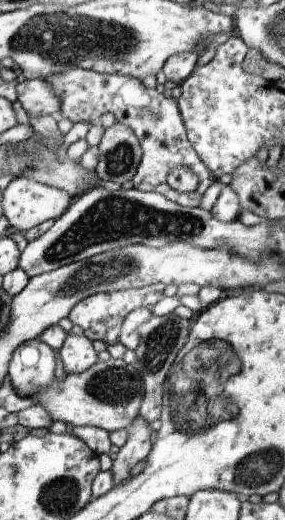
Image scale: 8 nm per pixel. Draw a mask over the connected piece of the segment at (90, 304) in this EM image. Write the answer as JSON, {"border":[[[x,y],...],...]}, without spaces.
{"border":[[[158,284],[158,297],[156,295],[147,295],[146,288],[129,288],[128,290],[119,290],[114,292],[101,292],[76,303],[70,311],[69,318],[74,325],[82,328],[84,336],[90,341],[102,341],[108,346],[119,343],[120,327],[130,311],[146,305],[152,307],[156,301],[162,299],[162,284]]]}

